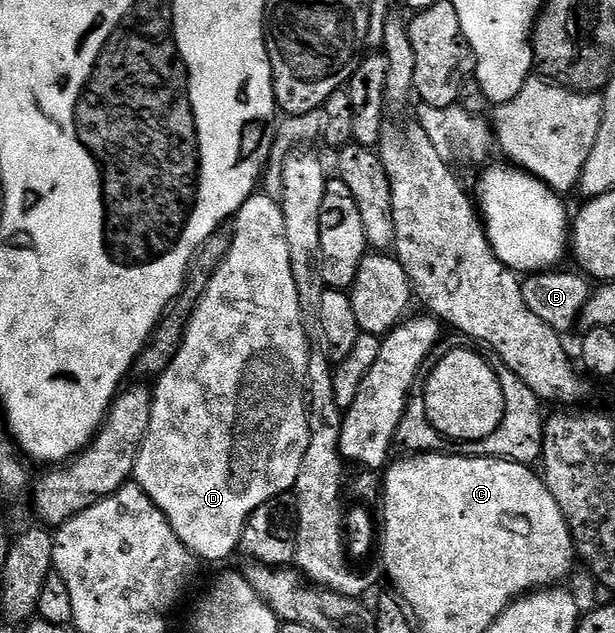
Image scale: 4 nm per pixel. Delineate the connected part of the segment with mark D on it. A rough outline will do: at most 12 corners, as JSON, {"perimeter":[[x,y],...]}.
{"perimeter":[[253,194],[135,483],[201,561],[306,458],[310,341]]}

